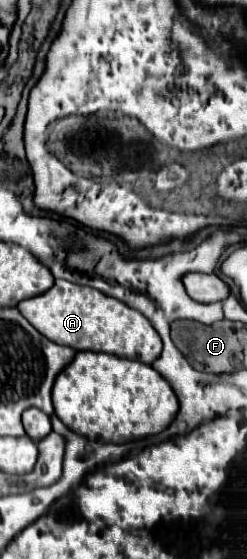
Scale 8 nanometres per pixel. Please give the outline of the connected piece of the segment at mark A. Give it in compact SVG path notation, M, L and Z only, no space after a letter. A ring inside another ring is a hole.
M56 279L50 291L20 301L18 309L44 337L56 341L58 345L68 345L76 351L108 353L124 359L138 359L146 365L152 365L162 353L160 335L150 325L150 321L142 317L140 311L92 287Z

